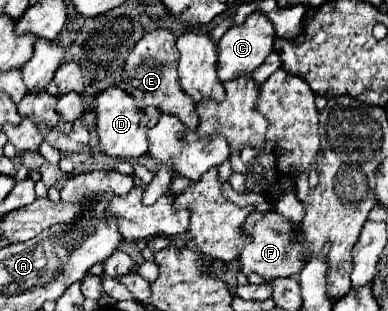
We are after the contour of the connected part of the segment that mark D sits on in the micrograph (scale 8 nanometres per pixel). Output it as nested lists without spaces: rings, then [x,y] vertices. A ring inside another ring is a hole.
[[[110,86],[96,98],[96,128],[100,136],[100,148],[108,156],[118,156],[118,158],[136,158],[148,152],[148,130],[156,126],[160,118],[160,110],[156,108],[144,108],[140,110],[134,104],[134,98],[126,94],[126,90],[118,86]]]

